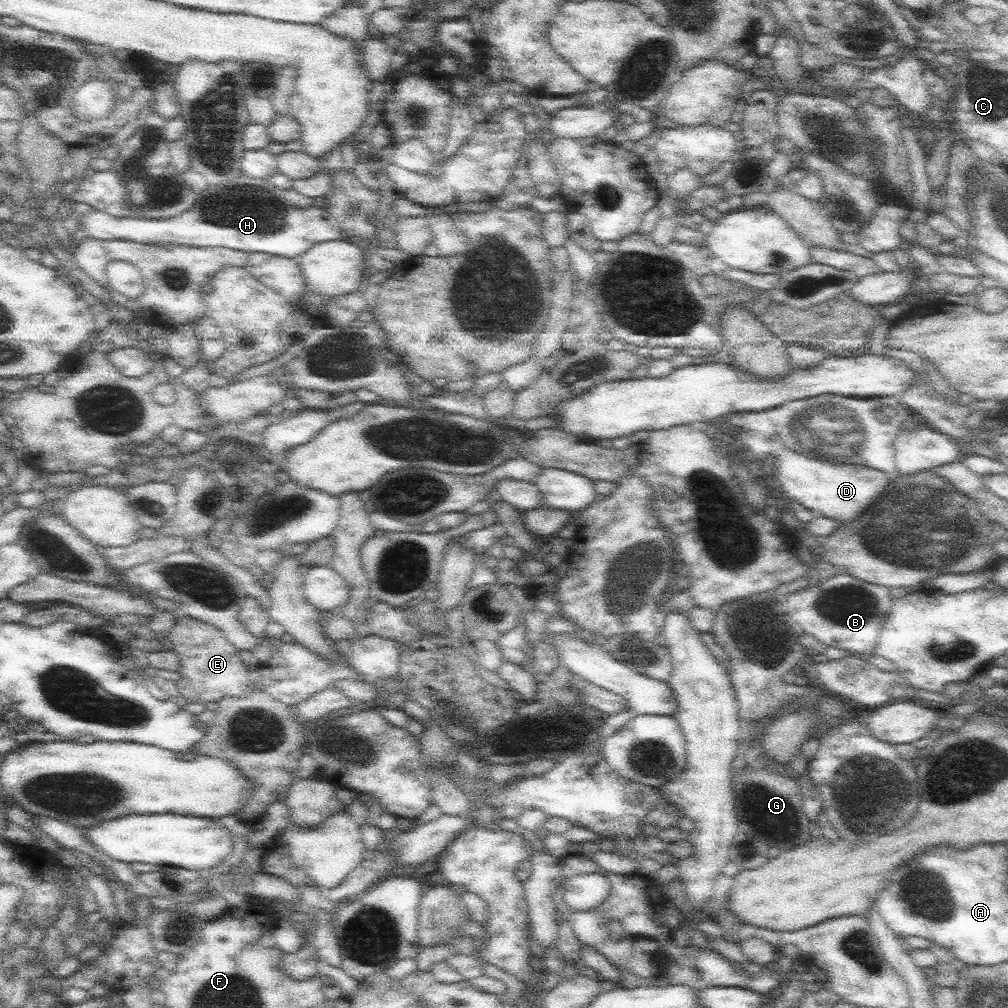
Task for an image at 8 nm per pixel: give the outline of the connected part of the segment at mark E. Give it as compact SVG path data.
M182 617L170 628L169 639L174 644L174 651L180 655L181 678L176 683L186 702L218 703L226 696L250 696L254 692L255 675L240 658L240 651L224 640L223 632L214 625Z

